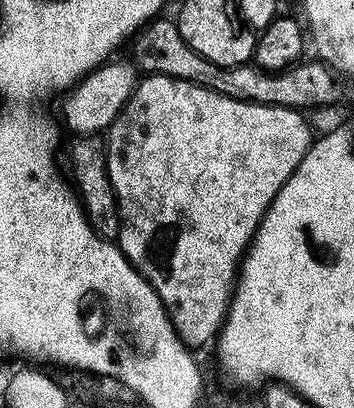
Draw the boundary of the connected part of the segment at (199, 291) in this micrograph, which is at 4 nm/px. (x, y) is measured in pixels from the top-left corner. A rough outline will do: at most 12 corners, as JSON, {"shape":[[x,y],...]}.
{"shape":[[154,73],[106,130],[119,247],[224,328],[299,109]]}

